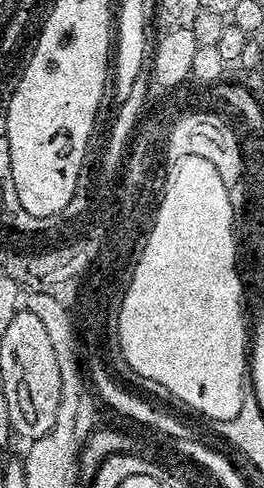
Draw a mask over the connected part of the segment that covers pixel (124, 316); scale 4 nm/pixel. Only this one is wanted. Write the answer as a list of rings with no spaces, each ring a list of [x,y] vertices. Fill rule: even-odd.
[[[196,154],[188,155],[188,160],[173,163],[173,173],[163,181],[163,191],[157,205],[153,226],[142,248],[142,256],[135,266],[130,285],[127,286],[118,316],[118,340],[125,361],[135,370],[139,370],[143,378],[152,378],[154,382],[167,386],[167,390],[171,390],[171,394],[175,394],[175,398],[179,398],[186,409],[194,408],[209,420],[234,419],[233,421],[236,421],[238,419],[236,416],[240,414],[241,407],[245,404],[245,396],[247,400],[247,374],[239,362],[241,331],[237,317],[237,292],[235,292],[235,280],[229,280],[229,239],[232,236],[232,224],[231,198],[215,166]]]

